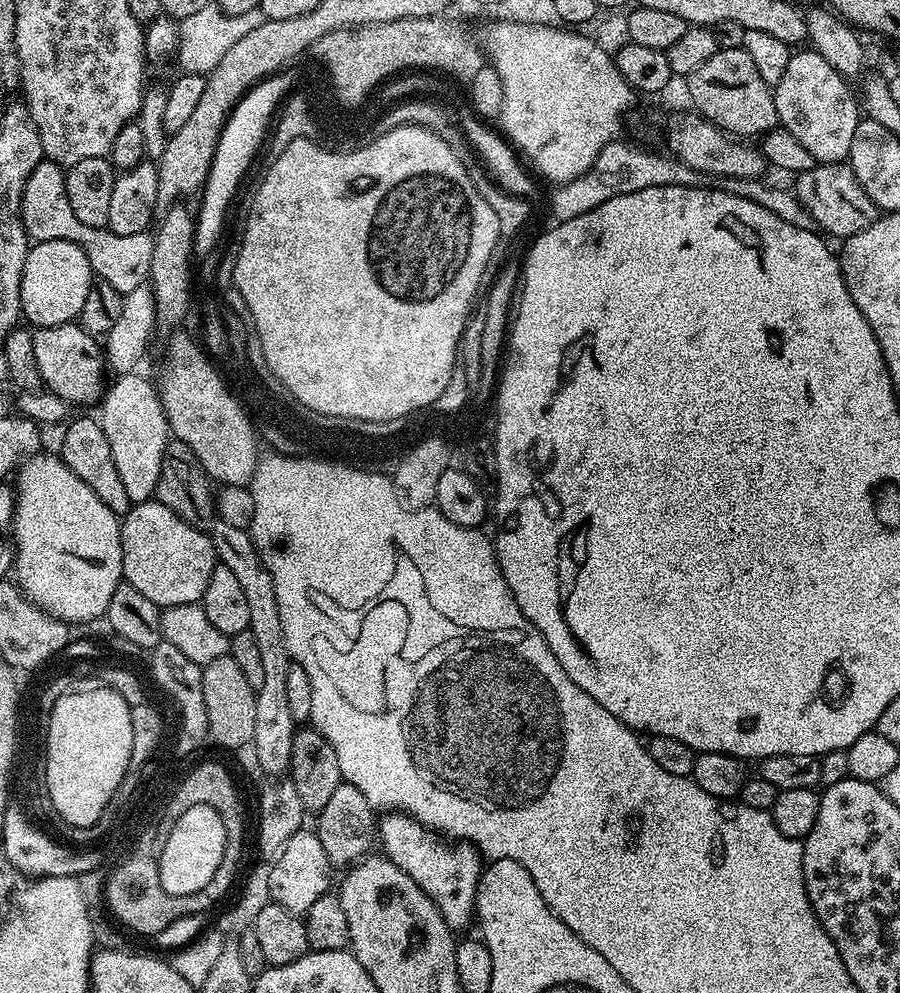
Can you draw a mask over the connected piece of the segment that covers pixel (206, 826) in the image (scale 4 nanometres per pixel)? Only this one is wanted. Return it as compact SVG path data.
M208 804L190 806L178 822L174 822L174 830L163 837L160 854L160 885L166 894L185 896L194 894L194 890L202 890L210 878L214 878L214 870L222 862L224 847L227 846L226 826L218 814Z

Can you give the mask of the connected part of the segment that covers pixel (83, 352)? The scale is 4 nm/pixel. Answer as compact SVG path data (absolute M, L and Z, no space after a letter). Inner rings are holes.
M69 322L49 328L36 328L32 332L32 341L34 355L38 358L40 382L47 391L53 392L72 406L95 405L103 397L106 391L105 349L97 337L81 328L79 323Z

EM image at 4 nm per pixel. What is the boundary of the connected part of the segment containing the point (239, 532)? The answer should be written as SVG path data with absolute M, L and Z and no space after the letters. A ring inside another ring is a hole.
M217 519L210 529L212 545L216 551L219 563L225 564L228 569L238 577L242 585L242 591L250 606L250 626L248 631L254 634L254 642L258 645L258 654L262 658L262 686L256 688L256 701L254 702L254 738L251 747L256 748L256 760L264 772L269 772L272 778L281 772L287 773L290 762L290 746L296 733L298 722L290 714L290 706L286 695L286 673L290 671L293 664L292 655L286 646L286 634L282 634L282 617L278 615L278 600L274 594L274 578L270 578L270 570L260 561L258 550L252 541L252 533L248 528L228 526L226 522Z

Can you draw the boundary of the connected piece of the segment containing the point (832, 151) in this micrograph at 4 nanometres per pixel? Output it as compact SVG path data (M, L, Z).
M815 50L793 51L782 82L774 85L772 97L776 107L779 127L790 130L813 158L822 164L838 164L848 159L850 142L854 142L854 130L862 119L858 100L848 89L849 81L822 58Z

